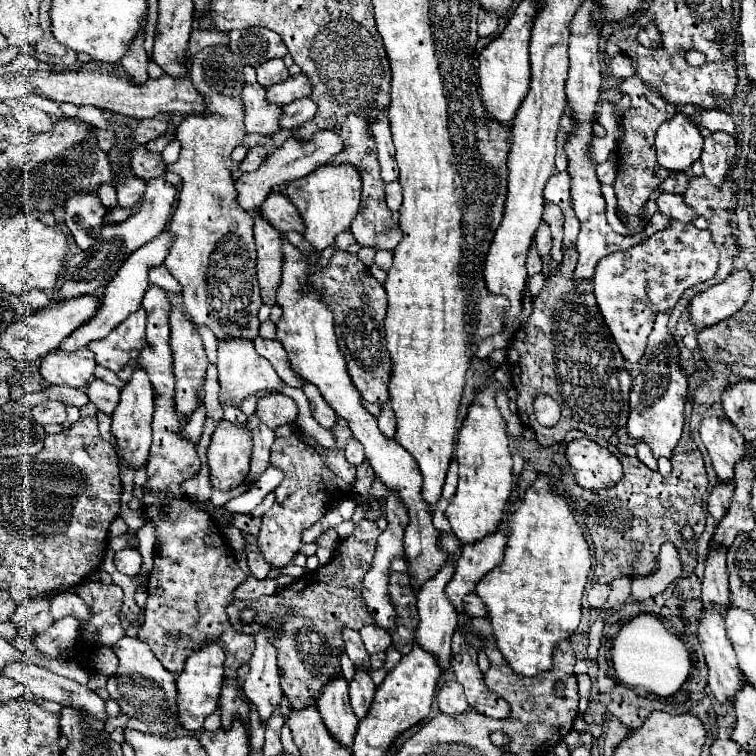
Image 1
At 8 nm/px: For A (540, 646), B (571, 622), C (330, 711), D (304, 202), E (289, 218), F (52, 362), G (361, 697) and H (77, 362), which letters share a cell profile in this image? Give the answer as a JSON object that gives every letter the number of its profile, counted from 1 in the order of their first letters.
{"A":1,"B":1,"C":2,"D":3,"E":4,"F":5,"G":6,"H":5}

